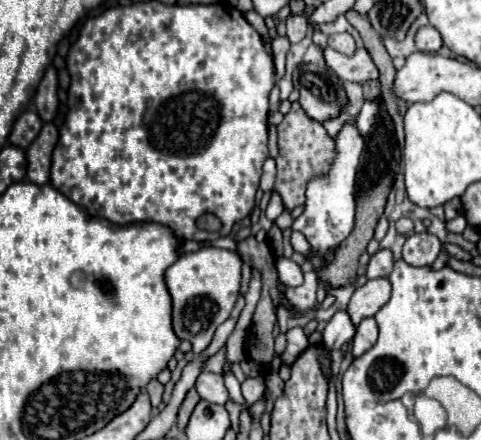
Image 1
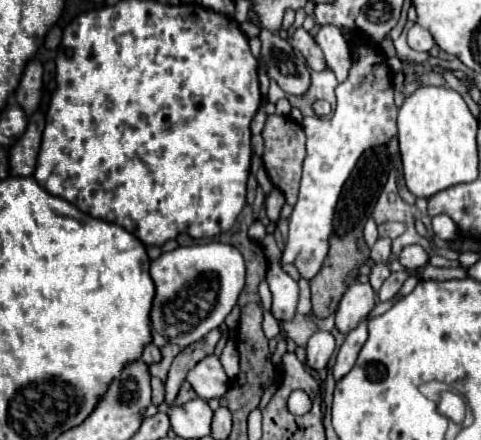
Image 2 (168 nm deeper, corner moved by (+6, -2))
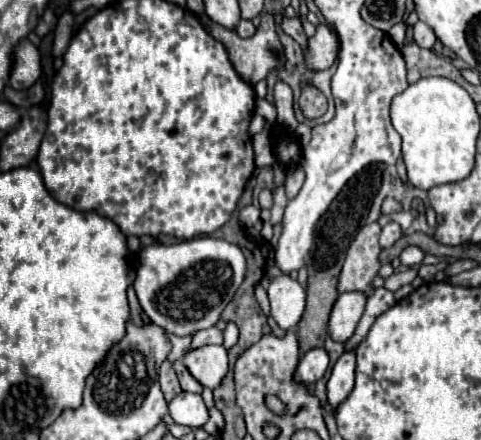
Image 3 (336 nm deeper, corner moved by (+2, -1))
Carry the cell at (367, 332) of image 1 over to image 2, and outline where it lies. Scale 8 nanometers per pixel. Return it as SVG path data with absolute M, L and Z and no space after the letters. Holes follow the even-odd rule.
M366 321L358 323L356 329L352 329L344 341L344 345L340 347L338 355L336 355L336 365L334 365L334 379L340 381L356 363L358 359L358 353L362 349L362 345L366 343L368 339L368 331L366 331Z

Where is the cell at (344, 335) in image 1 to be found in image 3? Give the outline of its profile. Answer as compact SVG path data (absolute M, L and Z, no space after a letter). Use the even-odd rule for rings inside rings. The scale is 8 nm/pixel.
M312 348L302 356L296 376L300 380L304 380L306 384L314 384L324 376L324 372L328 368L328 362L330 362L330 358L328 358L326 348Z

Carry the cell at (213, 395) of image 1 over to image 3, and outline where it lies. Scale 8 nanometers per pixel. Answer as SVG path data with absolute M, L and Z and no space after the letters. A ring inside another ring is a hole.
M202 346L198 350L190 350L184 356L184 364L188 372L210 390L216 390L226 372L228 372L228 356L224 346Z

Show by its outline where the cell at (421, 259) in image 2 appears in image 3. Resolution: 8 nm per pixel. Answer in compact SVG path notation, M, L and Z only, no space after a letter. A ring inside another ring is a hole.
M408 246L400 254L400 260L404 266L420 266L422 258L424 258L424 252L418 246Z

